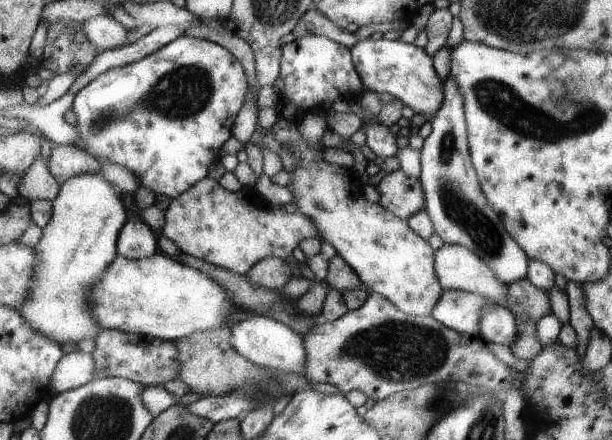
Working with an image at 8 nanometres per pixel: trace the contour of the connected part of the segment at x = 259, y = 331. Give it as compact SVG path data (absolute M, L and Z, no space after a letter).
M248 315L246 319L236 322L230 329L227 336L231 346L252 363L261 368L278 369L288 373L297 373L303 376L309 382L310 389L324 393L325 395L334 395L340 393L334 385L330 383L310 382L303 373L305 364L305 353L301 342L301 337L296 334L292 328L285 323L279 322L272 317L265 315Z

